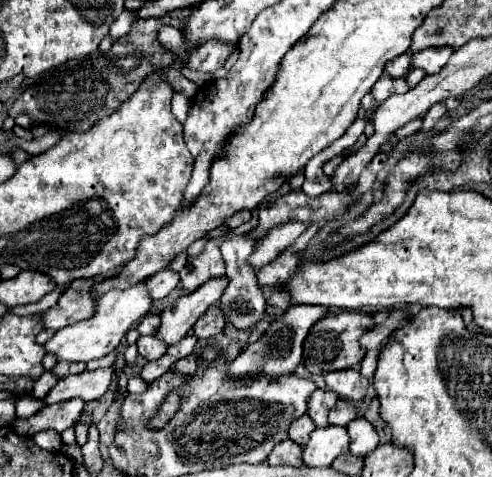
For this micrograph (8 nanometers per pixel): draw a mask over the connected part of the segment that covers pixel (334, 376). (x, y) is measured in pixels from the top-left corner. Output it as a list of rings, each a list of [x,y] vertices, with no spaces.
[[[356,368],[328,372],[324,378],[326,378],[326,386],[332,392],[336,392],[340,398],[348,398],[352,402],[358,402],[366,396],[368,378],[364,378],[360,374],[360,370],[356,370]]]

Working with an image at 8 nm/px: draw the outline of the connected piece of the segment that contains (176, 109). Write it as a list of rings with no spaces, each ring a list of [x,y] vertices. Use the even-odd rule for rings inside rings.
[[[176,92],[176,94],[174,94],[174,98],[172,98],[172,114],[176,116],[176,120],[178,120],[180,124],[184,124],[184,122],[186,122],[188,108],[190,108],[190,102],[188,102],[188,98],[186,98],[184,94]]]

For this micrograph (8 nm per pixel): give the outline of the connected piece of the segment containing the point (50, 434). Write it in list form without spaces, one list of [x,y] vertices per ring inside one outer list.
[[[44,430],[44,432],[36,434],[36,436],[34,436],[34,442],[36,442],[42,450],[48,450],[48,452],[56,452],[56,450],[60,450],[60,446],[62,446],[62,438],[60,438],[60,434],[58,434],[56,430]]]

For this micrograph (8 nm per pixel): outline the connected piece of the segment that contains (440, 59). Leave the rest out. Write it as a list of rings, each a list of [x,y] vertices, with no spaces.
[[[450,46],[426,48],[426,50],[420,50],[420,52],[414,52],[412,54],[412,66],[422,68],[426,74],[440,72],[446,66],[452,52],[454,52],[454,48],[450,48]]]

